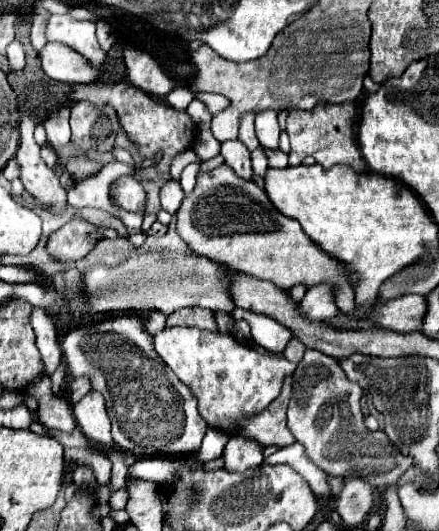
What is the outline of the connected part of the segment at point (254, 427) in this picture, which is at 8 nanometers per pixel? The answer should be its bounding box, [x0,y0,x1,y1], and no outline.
[241,377,295,449]

